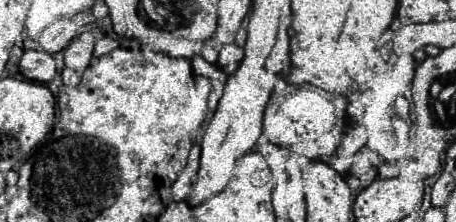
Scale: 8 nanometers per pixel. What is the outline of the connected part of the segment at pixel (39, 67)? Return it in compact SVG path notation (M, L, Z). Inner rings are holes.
M25 50L19 62L19 68L29 80L35 80L35 82L51 82L57 74L55 60L45 50Z

